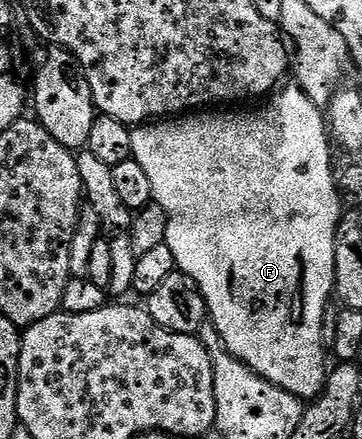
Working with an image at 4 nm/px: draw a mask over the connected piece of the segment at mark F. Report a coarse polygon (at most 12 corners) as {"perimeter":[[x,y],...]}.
{"perimeter":[[321,105],[132,128],[225,349],[304,402],[342,219]]}

